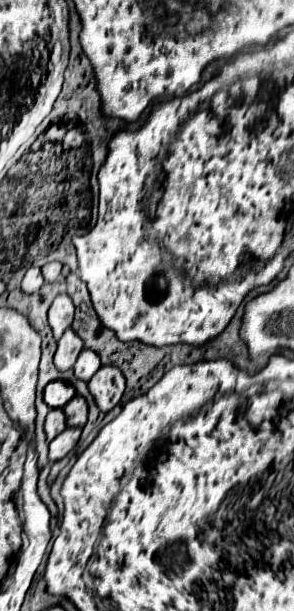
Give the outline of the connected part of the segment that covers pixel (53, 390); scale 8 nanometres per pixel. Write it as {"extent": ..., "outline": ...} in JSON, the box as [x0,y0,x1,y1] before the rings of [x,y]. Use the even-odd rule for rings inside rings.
{"extent":[45,380,75,408],"outline":[[[53,380],[45,386],[45,404],[49,408],[63,408],[73,396],[75,396],[75,388],[63,380]]]}

